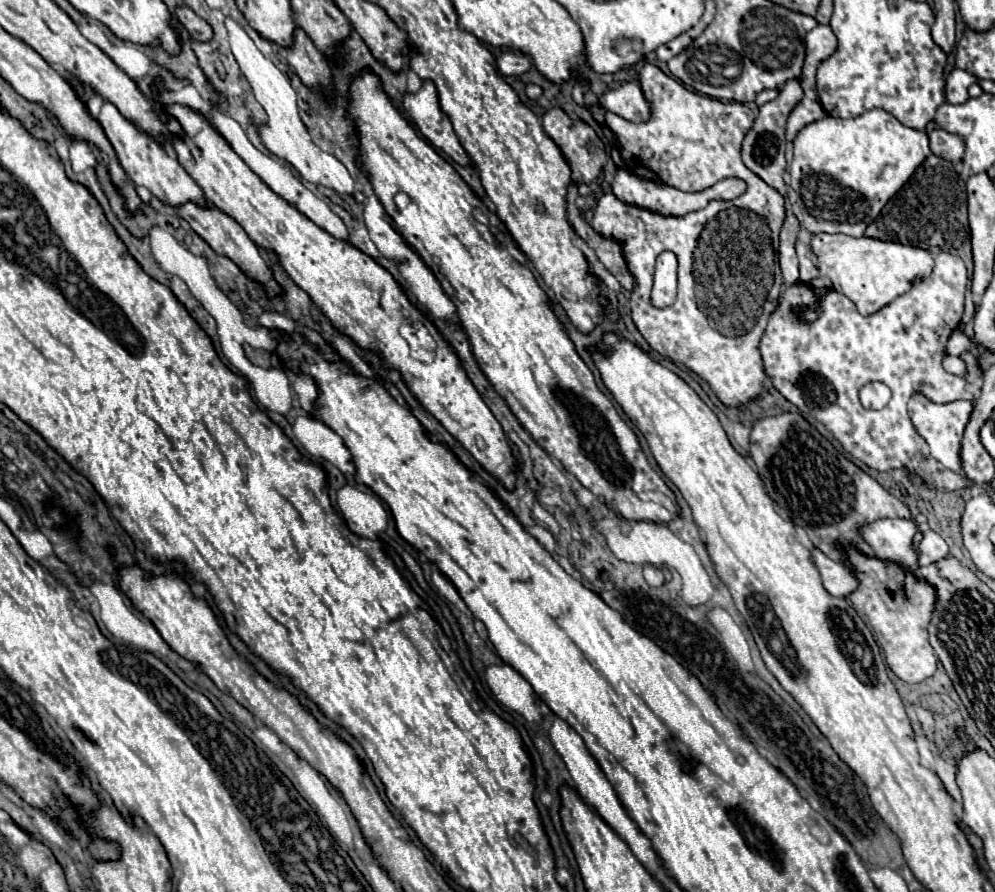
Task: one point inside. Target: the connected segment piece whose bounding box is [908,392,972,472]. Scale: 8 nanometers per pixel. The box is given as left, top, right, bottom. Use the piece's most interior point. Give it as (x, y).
(941, 425)

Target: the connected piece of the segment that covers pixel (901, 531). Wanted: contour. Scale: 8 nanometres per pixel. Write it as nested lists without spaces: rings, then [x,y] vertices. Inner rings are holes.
[[[874,520],[858,526],[860,538],[876,552],[878,558],[896,562],[904,568],[918,568],[918,552],[912,548],[912,534],[918,528],[912,520]]]

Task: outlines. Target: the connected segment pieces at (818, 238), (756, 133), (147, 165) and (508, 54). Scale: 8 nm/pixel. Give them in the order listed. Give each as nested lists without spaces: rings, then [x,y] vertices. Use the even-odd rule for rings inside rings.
[[[814,234],[810,240],[812,252],[816,256],[816,266],[822,276],[834,282],[834,290],[848,296],[860,314],[874,314],[892,298],[904,294],[912,280],[926,278],[932,272],[932,256],[928,250],[902,246],[898,242],[882,242],[876,238],[854,238],[846,234]]]
[[[792,80],[792,82],[786,82],[782,88],[780,88],[780,94],[776,100],[760,106],[760,112],[758,112],[758,118],[754,120],[752,128],[748,130],[748,134],[744,136],[744,142],[742,142],[742,162],[746,164],[746,168],[750,168],[754,174],[758,174],[768,186],[776,188],[780,194],[788,194],[788,188],[784,184],[784,170],[786,170],[786,160],[784,160],[784,150],[786,150],[786,118],[788,114],[792,112],[792,108],[800,102],[802,98],[802,88],[798,84],[798,80]]]
[[[104,102],[102,112],[98,116],[98,122],[102,124],[112,148],[116,150],[118,162],[122,164],[124,172],[130,176],[130,180],[136,186],[144,186],[146,190],[150,190],[158,200],[162,200],[168,208],[180,208],[186,202],[194,202],[202,208],[210,206],[208,200],[204,198],[204,192],[200,190],[200,186],[190,178],[190,174],[180,166],[178,158],[170,156],[156,140],[152,140],[148,134],[144,134],[142,130],[138,130],[132,122],[128,122],[114,104]]]
[[[502,50],[496,56],[496,66],[504,76],[520,76],[524,74],[532,64],[522,52],[512,52],[512,50]]]

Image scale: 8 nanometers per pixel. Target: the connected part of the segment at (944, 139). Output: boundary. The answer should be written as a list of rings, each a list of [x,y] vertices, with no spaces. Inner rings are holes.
[[[936,128],[928,134],[930,138],[930,150],[932,154],[944,158],[944,160],[950,160],[950,162],[956,162],[956,160],[962,160],[964,156],[964,142],[960,136],[956,134],[948,134],[946,130],[942,128]]]

